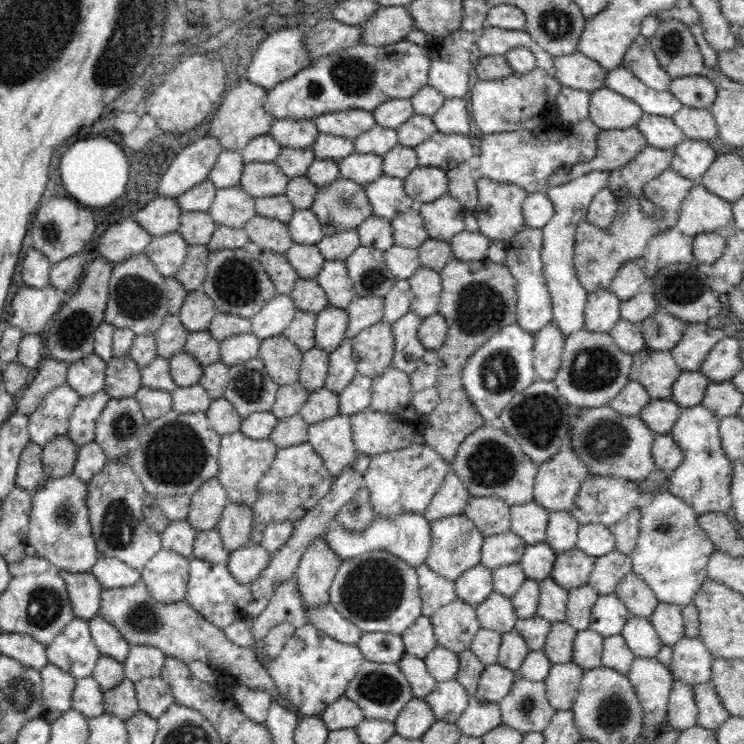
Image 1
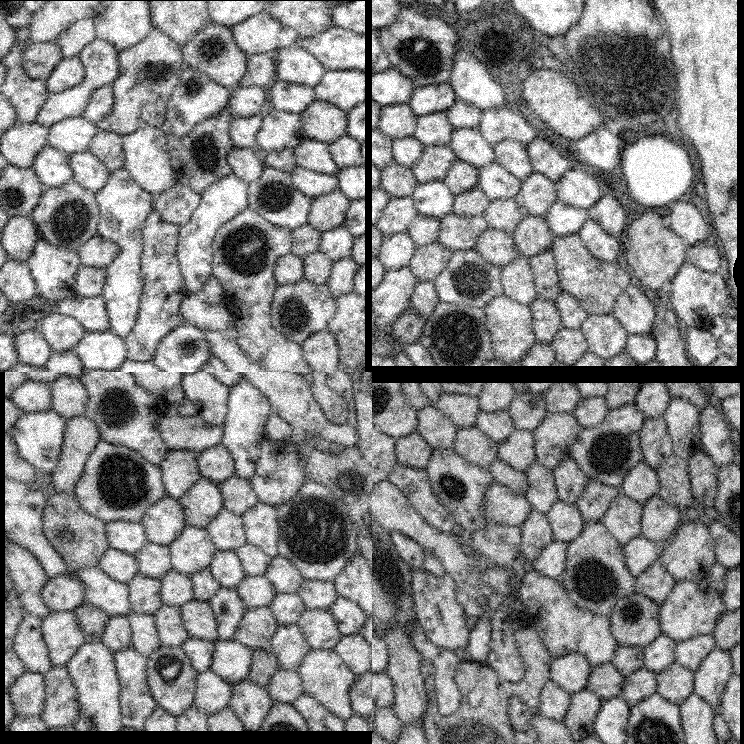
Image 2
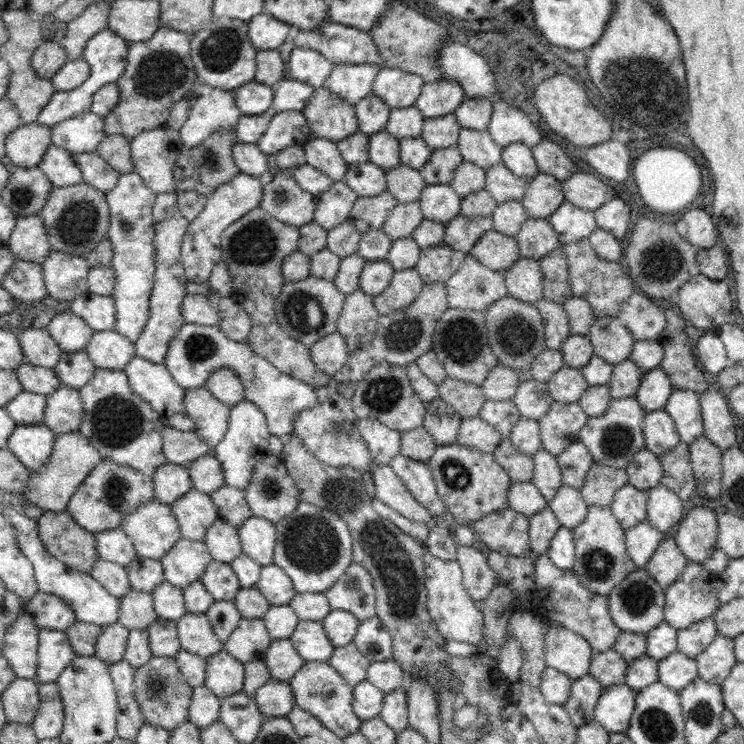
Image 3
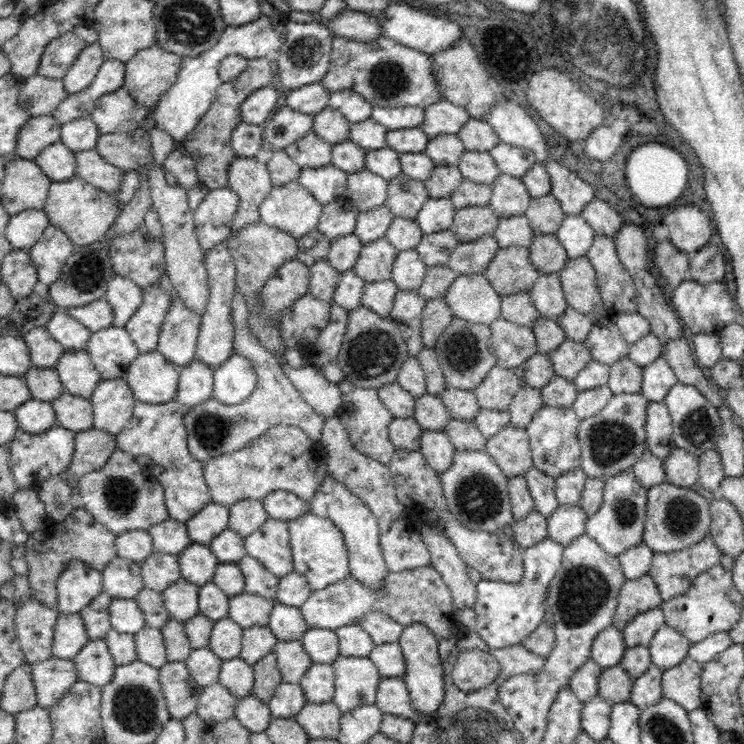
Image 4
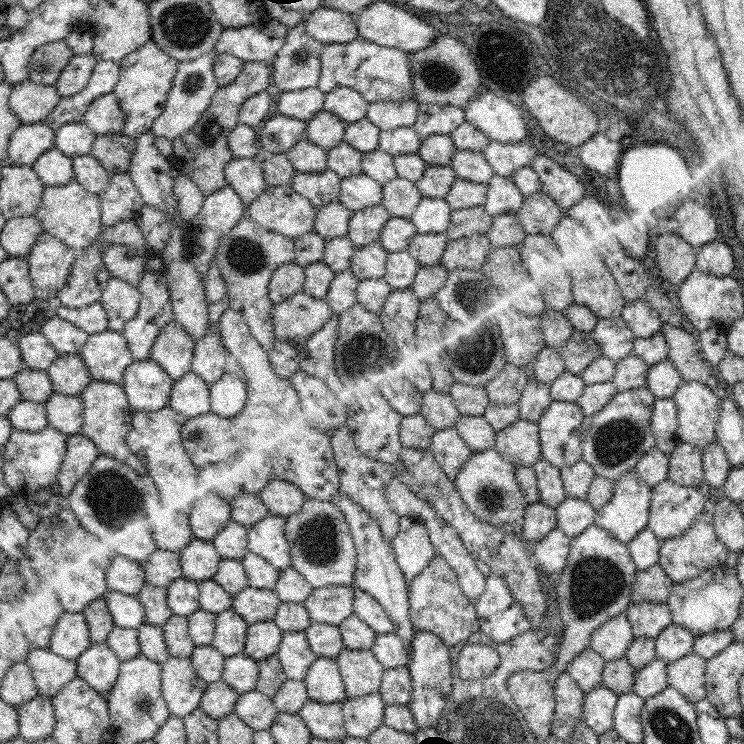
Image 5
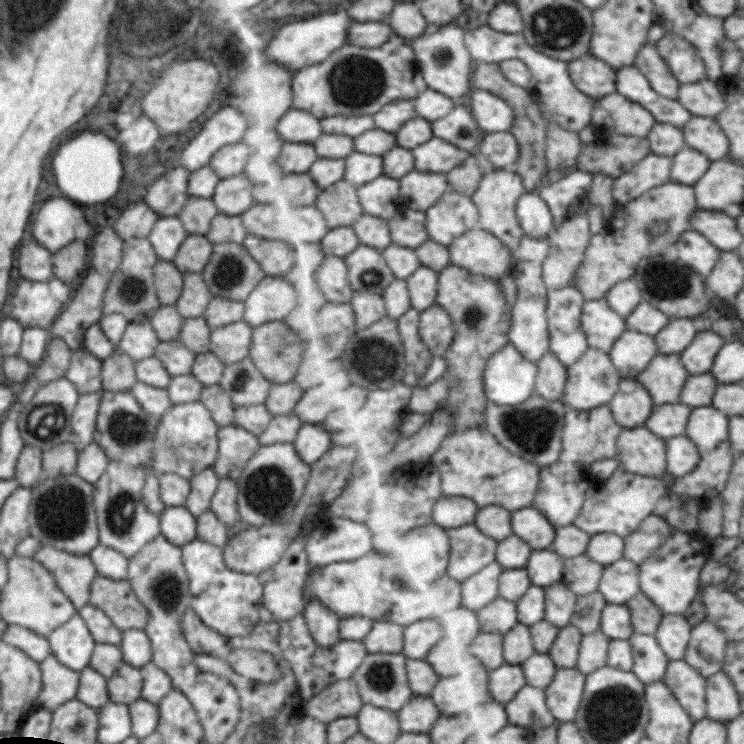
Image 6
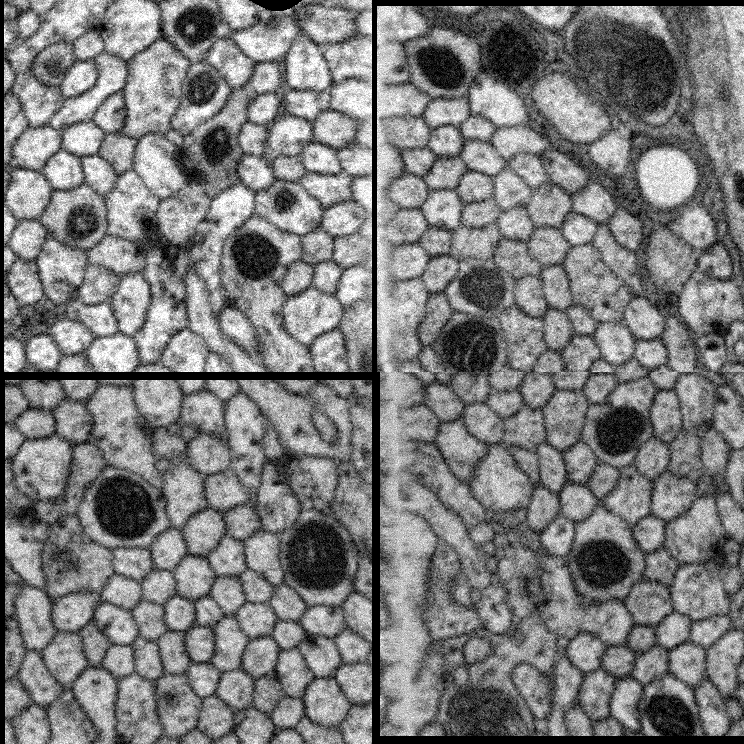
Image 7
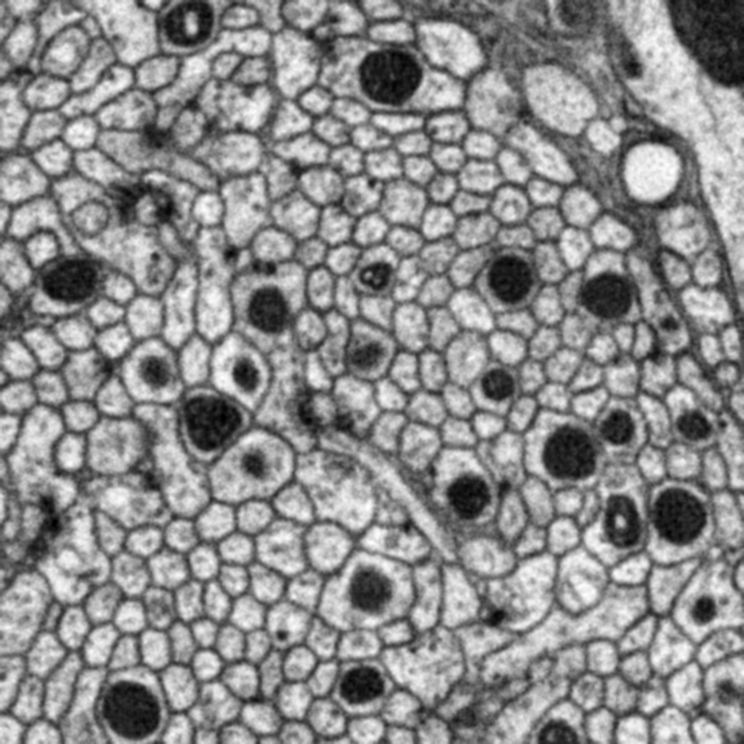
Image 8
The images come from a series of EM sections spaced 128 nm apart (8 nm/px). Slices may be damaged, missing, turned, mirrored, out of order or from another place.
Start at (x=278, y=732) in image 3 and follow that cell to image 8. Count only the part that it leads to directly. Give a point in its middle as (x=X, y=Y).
(x=299, y=738)

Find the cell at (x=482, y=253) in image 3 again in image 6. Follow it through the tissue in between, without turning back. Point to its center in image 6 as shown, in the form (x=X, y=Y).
(x=229, y=273)

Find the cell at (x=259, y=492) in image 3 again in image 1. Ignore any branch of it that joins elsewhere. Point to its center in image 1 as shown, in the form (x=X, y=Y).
(x=449, y=499)

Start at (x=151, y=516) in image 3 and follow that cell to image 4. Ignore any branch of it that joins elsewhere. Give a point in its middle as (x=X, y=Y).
(x=172, y=537)

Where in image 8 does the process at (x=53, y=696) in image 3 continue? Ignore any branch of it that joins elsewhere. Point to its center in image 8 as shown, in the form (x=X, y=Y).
(x=81, y=729)

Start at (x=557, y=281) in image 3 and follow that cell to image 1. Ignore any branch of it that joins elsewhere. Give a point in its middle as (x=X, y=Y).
(x=196, y=311)

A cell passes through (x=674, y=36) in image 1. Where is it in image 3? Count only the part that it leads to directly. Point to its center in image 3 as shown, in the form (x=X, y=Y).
(x=50, y=57)

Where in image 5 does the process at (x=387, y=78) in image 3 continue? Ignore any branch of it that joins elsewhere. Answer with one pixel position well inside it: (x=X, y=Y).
(x=392, y=115)

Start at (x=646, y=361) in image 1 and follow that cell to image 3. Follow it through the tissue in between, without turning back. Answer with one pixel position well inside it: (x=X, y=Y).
(x=77, y=369)

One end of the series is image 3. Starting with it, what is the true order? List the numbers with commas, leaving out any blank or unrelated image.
3, 2, 7, 5, 4, 6, 8, 1

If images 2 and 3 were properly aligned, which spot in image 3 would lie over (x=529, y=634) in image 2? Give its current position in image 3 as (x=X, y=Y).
(x=533, y=624)

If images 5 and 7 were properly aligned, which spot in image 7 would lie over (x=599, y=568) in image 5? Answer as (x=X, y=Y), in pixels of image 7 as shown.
(x=600, y=558)

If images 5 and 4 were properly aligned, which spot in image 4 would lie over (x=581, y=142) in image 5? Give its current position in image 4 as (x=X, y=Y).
(x=587, y=138)

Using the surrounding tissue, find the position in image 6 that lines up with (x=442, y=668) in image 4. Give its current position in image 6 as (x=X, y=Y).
(x=299, y=663)

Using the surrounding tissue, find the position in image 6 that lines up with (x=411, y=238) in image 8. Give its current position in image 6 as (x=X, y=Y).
(x=333, y=243)

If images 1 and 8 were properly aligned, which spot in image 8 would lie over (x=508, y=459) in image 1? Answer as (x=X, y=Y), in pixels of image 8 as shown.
(x=235, y=459)

